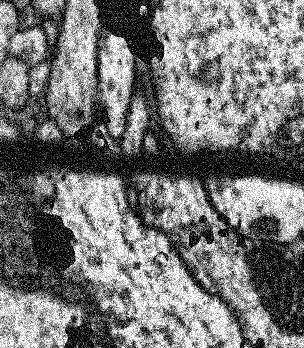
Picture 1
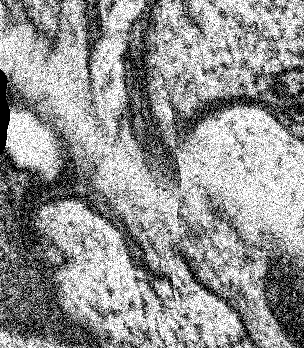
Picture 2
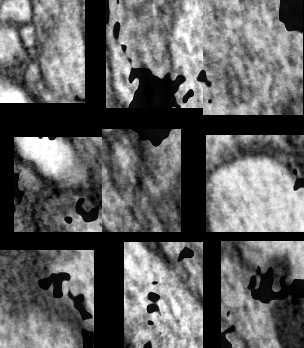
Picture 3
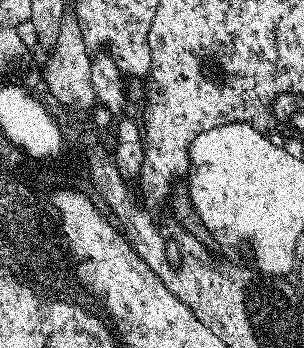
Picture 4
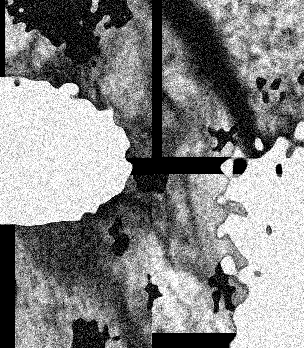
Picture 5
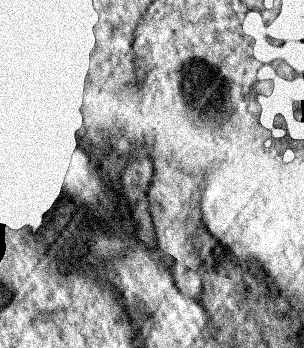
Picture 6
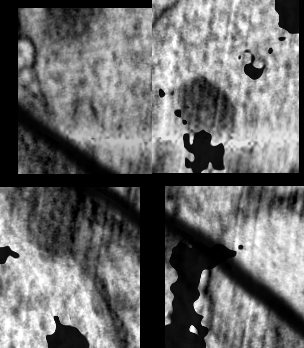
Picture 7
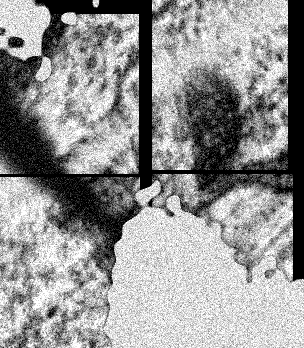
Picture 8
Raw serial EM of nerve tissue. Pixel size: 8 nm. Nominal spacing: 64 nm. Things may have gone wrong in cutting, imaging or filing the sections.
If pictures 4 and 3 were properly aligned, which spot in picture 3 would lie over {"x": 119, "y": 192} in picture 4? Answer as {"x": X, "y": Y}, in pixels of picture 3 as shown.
{"x": 114, "y": 221}

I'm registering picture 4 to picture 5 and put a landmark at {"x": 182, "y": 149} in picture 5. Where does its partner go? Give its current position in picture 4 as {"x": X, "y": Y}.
{"x": 124, "y": 156}

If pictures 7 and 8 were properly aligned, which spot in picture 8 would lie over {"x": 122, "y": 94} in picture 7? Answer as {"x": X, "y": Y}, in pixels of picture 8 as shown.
{"x": 67, "y": 127}

